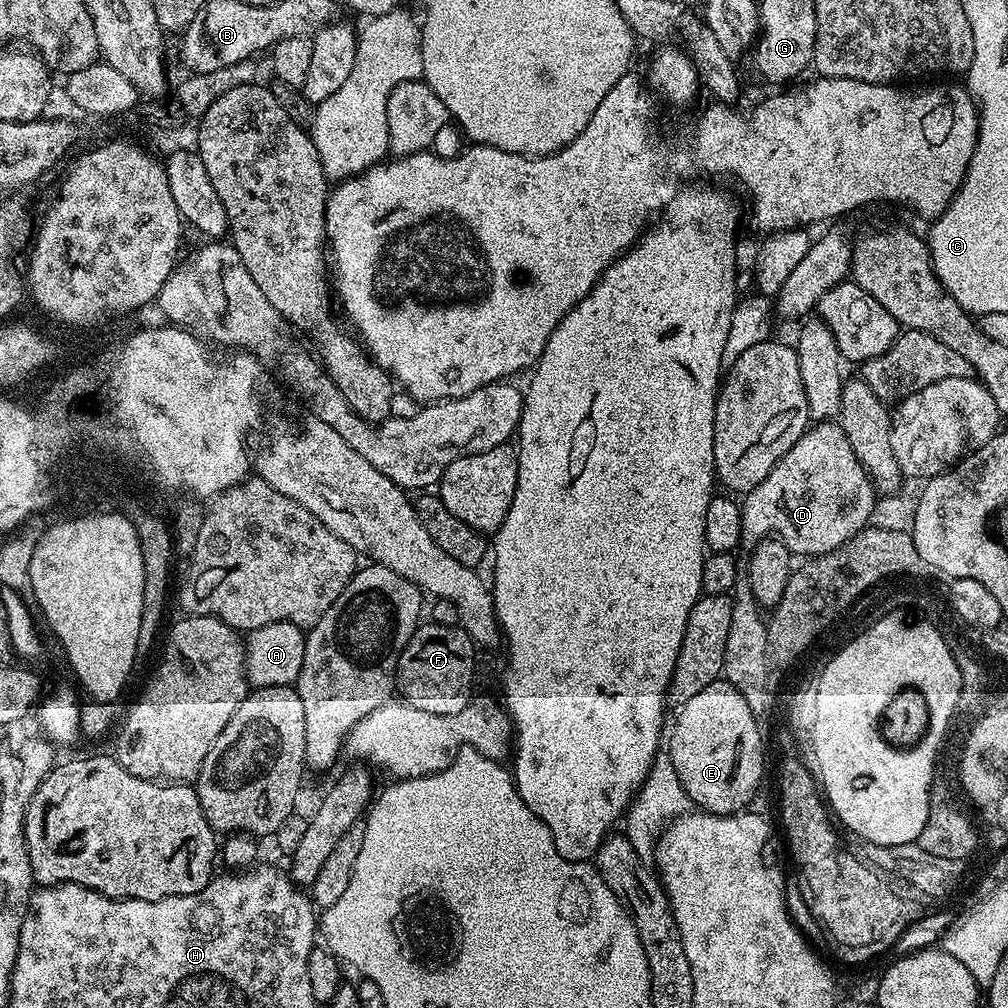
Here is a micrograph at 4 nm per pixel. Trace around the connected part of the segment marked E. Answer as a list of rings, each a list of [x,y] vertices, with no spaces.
[[[717,682],[679,705],[677,712],[680,713],[676,716],[672,737],[666,740],[666,754],[672,759],[678,782],[682,782],[693,805],[713,816],[732,816],[735,812],[745,811],[751,805],[748,803],[755,798],[760,783],[765,783],[766,756],[764,740],[760,737],[762,725],[752,714],[742,694],[726,682]]]

